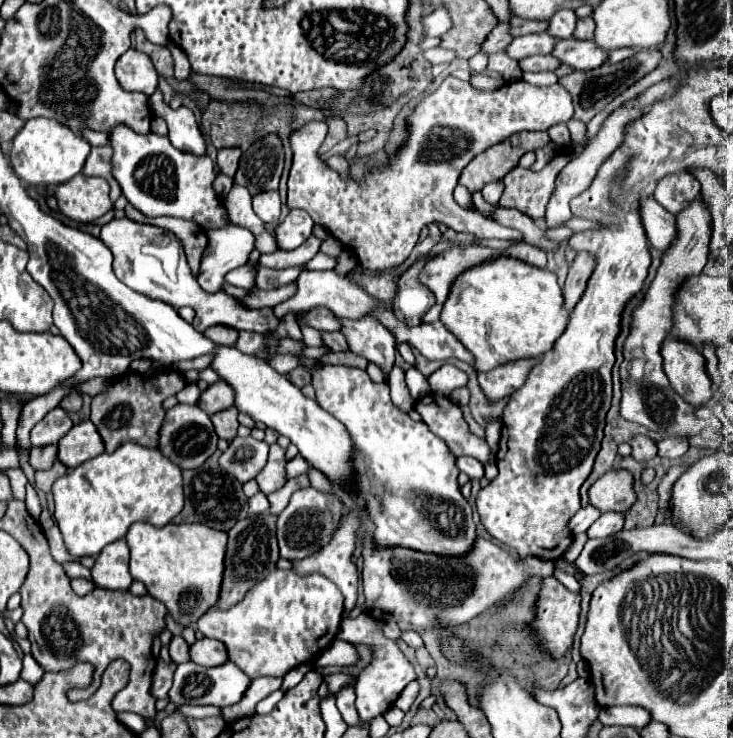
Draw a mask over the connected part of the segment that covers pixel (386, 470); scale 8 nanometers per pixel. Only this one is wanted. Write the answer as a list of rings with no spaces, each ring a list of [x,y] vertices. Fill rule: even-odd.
[[[305,357],[301,359],[301,367],[311,373],[317,405],[345,425],[349,437],[353,439],[353,447],[357,447],[357,455],[353,455],[353,465],[357,467],[357,479],[353,479],[353,499],[369,507],[369,519],[375,523],[375,541],[381,547],[401,545],[447,557],[465,555],[471,549],[477,533],[471,517],[471,507],[457,485],[459,469],[455,467],[455,457],[449,455],[445,443],[433,435],[423,421],[413,421],[405,411],[393,405],[389,385],[385,381],[371,381],[363,369],[325,365],[319,359]]]

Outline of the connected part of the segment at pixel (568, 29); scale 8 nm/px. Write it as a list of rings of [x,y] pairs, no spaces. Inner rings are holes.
[[[571,9],[565,11],[557,11],[551,19],[549,19],[549,27],[547,27],[547,35],[553,35],[557,39],[569,39],[573,29],[575,29],[575,13]]]

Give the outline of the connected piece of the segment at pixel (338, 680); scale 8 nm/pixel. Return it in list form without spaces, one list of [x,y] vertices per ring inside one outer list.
[[[335,673],[335,675],[327,675],[325,681],[329,683],[329,691],[331,693],[339,693],[345,687],[353,687],[355,681],[357,681],[357,677],[349,675],[349,673]]]

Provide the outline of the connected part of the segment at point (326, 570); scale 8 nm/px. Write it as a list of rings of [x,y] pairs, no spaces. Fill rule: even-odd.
[[[345,513],[341,519],[341,527],[337,529],[337,535],[333,535],[333,539],[327,547],[323,547],[321,551],[317,551],[301,561],[293,561],[293,571],[297,571],[297,575],[319,573],[319,575],[325,575],[329,581],[333,581],[345,597],[345,613],[349,613],[357,601],[357,569],[351,563],[351,553],[353,553],[353,549],[357,545],[357,537],[359,537],[357,525],[359,525],[357,513]]]

